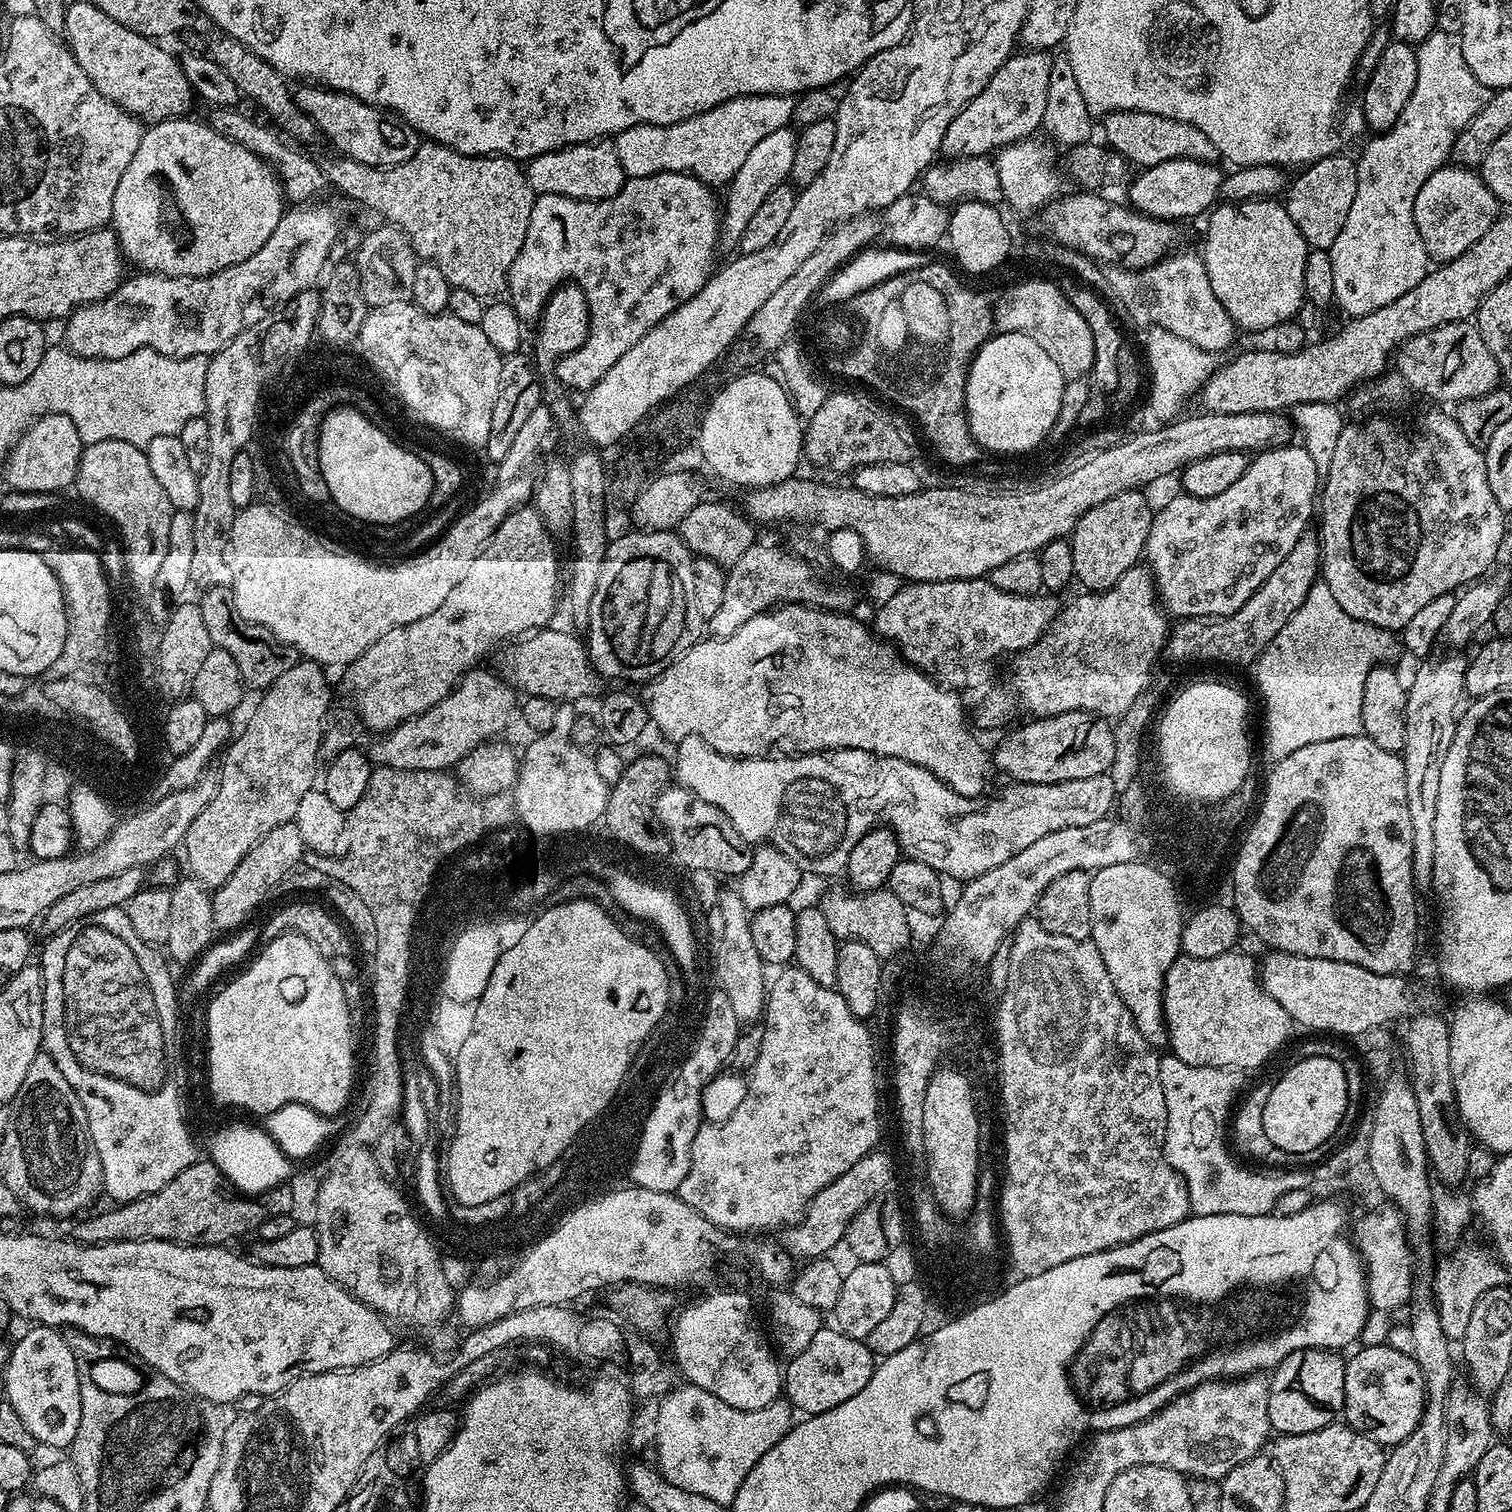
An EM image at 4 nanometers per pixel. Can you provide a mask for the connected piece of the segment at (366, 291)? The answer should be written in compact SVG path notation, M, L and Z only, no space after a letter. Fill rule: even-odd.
M389 224L378 226L380 227L365 233L352 259L352 263L358 270L363 300L371 309L388 308L390 305L407 303L413 294L414 273L419 264L412 244L400 228Z

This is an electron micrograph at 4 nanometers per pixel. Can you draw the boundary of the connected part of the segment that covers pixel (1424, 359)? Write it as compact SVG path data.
M1456 320L1412 336L1396 350L1394 368L1413 393L1418 392L1442 406L1481 397L1499 387L1502 380L1497 359L1487 349L1475 323L1468 320Z

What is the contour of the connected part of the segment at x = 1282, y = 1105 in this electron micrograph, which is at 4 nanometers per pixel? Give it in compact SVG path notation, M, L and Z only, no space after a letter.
M1310 1057L1297 1064L1288 1064L1281 1076L1273 1082L1270 1098L1266 1098L1266 1110L1262 1110L1262 1127L1270 1138L1273 1149L1284 1152L1312 1152L1336 1135L1347 1110L1347 1076L1343 1066L1328 1057Z

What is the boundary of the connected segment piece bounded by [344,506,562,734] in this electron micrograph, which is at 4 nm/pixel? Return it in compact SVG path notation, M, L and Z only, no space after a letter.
M525 506L512 512L488 539L474 562L470 562L466 578L462 578L462 582L450 590L446 602L442 602L434 614L426 614L426 618L418 618L418 622L413 624L386 630L386 634L382 634L382 638L378 638L370 650L363 652L353 664L347 665L345 672L348 673L344 680L352 691L351 703L369 733L386 733L430 710L430 706L438 706L438 702L449 696L460 683L465 672L477 667L491 648L499 649L513 638L523 637L553 623L556 599L562 596L562 580L560 584L560 556L552 540L555 540L553 533L544 525L544 519L535 507Z

